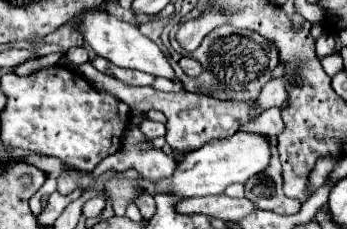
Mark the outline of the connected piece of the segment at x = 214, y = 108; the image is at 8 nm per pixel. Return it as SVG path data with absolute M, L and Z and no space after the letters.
M90 61L80 65L78 71L84 75L84 79L92 81L92 85L96 85L98 89L108 89L110 93L114 93L116 97L126 101L132 111L144 111L144 109L162 111L168 119L166 121L166 143L170 147L174 147L174 153L186 153L186 151L202 147L204 143L208 143L212 139L228 137L228 135L236 133L242 125L258 119L258 115L254 115L254 109L258 107L256 101L220 101L210 95L188 93L184 89L176 91L176 93L162 93L162 91L156 91L154 87L128 87L122 81L116 81L114 77L108 77L104 73L96 71L90 65Z

